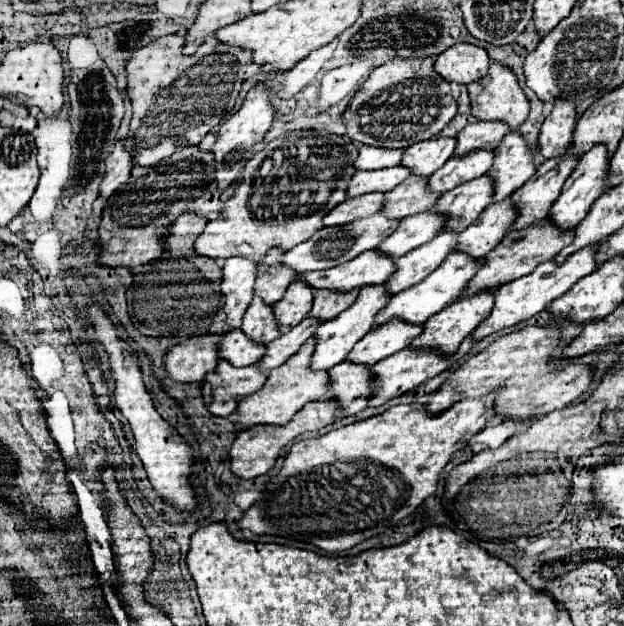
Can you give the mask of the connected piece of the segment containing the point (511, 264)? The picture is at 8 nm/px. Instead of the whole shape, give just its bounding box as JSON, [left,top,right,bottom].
[460,219,574,299]

